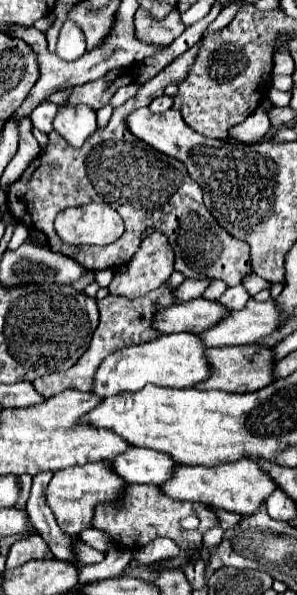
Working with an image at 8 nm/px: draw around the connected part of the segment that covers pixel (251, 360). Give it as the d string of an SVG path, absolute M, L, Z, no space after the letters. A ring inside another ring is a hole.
M229 346L229 348L207 348L205 350L205 358L211 366L211 376L203 382L199 382L199 386L193 386L197 390L223 390L223 392L239 392L239 394L245 394L245 392L255 392L255 390L261 390L265 388L267 384L273 382L273 364L271 364L271 348L265 348L265 346Z

